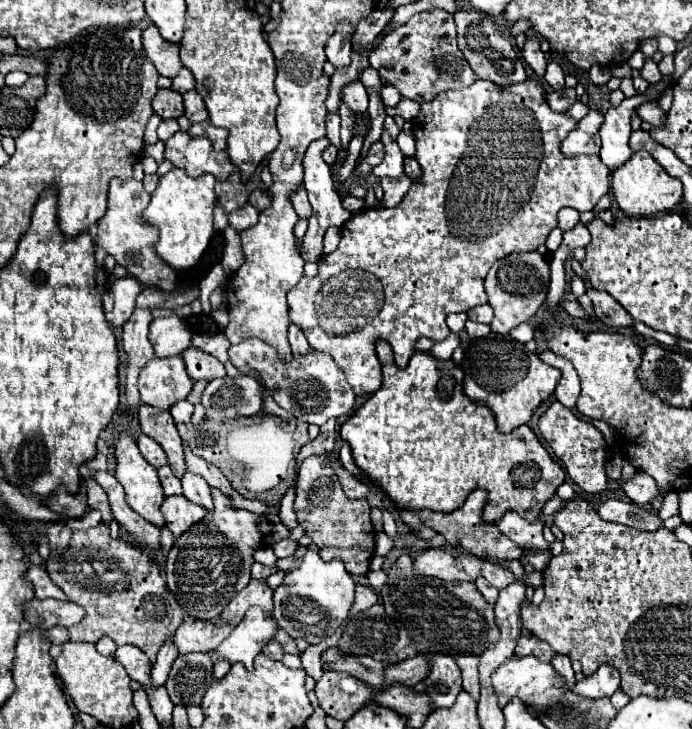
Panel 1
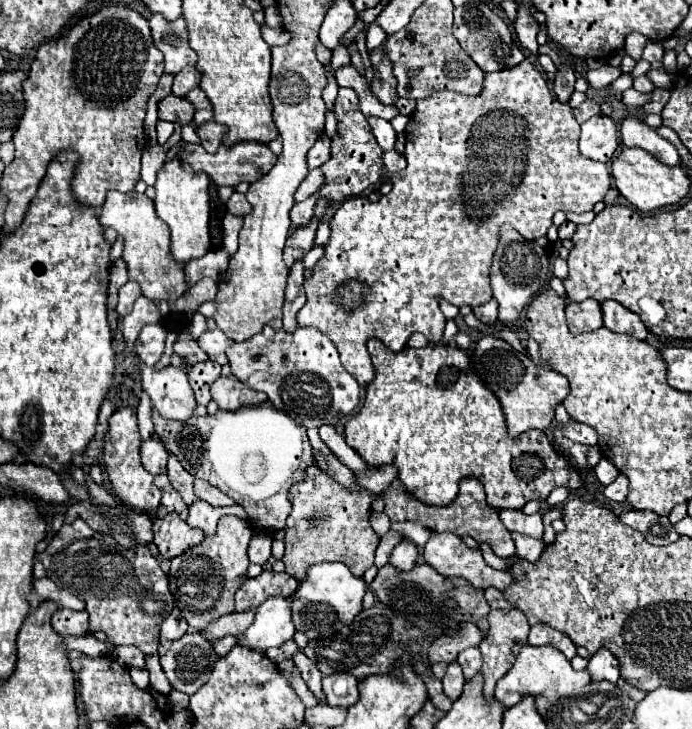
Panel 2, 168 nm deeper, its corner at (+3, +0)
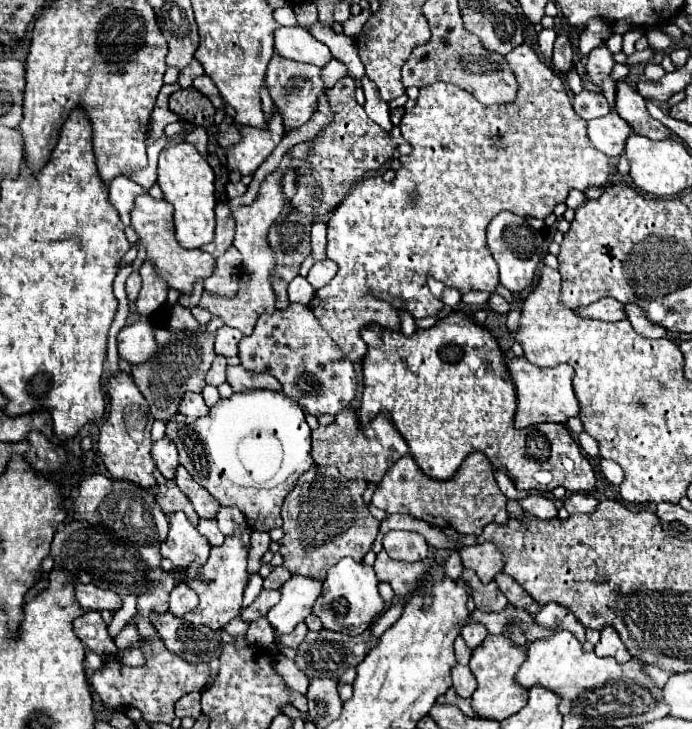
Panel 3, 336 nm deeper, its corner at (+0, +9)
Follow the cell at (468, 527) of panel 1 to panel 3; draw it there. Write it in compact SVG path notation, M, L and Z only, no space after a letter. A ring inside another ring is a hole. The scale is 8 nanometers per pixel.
M482 452L468 454L466 460L460 464L456 476L450 480L434 480L422 474L414 458L406 454L402 456L402 460L398 460L394 466L388 468L386 476L382 478L372 496L372 504L376 508L382 508L384 512L410 514L436 528L454 528L462 534L474 534L474 536L478 536L482 528L490 522L496 524L508 522L506 496L498 488L494 480L494 468Z

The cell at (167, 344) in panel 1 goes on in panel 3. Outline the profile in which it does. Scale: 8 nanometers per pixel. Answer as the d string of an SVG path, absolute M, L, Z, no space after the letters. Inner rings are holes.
M136 322L118 332L118 356L130 364L142 364L156 352L154 326L150 322Z

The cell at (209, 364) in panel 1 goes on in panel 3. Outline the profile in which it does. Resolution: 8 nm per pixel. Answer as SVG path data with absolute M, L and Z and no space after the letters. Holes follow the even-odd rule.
M174 304L170 308L170 322L168 324L170 324L172 330L192 330L192 332L196 332L200 328L196 318L190 314L190 310L180 306L180 304Z

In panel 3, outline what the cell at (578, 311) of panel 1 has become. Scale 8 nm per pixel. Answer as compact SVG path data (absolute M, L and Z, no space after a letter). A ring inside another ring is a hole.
M602 298L586 308L578 308L576 310L580 316L586 316L586 318L598 318L598 320L606 320L606 322L612 322L612 320L624 320L626 318L626 312L624 312L624 304L620 304L618 300L614 298Z

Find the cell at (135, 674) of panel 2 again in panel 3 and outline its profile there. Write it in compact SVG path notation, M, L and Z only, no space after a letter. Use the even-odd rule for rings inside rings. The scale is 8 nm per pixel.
M126 648L126 650L122 650L118 654L118 660L122 664L126 664L126 666L140 666L140 664L144 664L144 656L142 656L142 652L138 648Z

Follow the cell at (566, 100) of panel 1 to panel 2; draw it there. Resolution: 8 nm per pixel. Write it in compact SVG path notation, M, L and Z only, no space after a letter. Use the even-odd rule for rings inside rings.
M561 67L555 75L555 83L553 83L553 91L557 95L557 99L561 103L569 103L571 95L573 95L573 85L575 85L575 75L573 75L573 69L569 67Z

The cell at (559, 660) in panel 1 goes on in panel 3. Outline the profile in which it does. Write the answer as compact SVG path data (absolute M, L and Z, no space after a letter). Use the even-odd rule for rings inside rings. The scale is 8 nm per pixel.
M546 604L542 606L542 610L534 616L536 622L540 626L546 626L546 628L564 628L564 630L570 630L580 642L586 642L586 628L582 626L582 622L568 610L568 608L562 608L560 604Z

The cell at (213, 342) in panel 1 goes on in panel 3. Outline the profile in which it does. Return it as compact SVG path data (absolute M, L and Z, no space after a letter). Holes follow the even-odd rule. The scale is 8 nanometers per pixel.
M222 326L216 330L216 354L220 356L238 356L238 342L244 338L244 334L236 328Z

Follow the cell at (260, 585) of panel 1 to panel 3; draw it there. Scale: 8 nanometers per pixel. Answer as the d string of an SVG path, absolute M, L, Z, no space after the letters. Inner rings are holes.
M278 566L274 568L266 578L264 578L264 588L270 588L270 590L278 590L286 580L290 580L292 574L284 568L284 566Z

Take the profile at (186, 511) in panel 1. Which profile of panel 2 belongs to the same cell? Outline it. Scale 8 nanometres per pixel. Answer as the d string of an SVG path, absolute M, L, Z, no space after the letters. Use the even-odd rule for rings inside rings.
M167 513L161 521L153 523L155 545L165 559L173 559L181 555L185 549L203 541L203 533L199 529L191 529L177 513Z

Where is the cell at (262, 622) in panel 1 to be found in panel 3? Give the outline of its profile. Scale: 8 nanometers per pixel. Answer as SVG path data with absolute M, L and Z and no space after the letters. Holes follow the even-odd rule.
M292 576L280 588L280 592L280 602L266 614L266 618L280 634L290 634L298 622L312 614L314 600L322 592L322 580L310 576Z

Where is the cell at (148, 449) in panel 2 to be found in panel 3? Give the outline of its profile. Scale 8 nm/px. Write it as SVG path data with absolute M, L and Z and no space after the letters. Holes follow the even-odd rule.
M164 436L158 442L154 442L152 458L154 458L154 462L164 478L174 478L174 472L178 468L178 450L176 450L172 440L168 440Z

